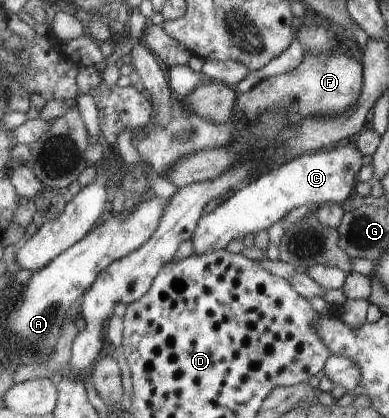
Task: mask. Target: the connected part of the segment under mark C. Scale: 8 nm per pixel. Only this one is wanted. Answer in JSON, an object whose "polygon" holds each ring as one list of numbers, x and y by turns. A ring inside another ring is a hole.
{"polygon":[[345,142,343,146,332,150,322,149,320,152,303,154,278,168,259,174,233,193,233,196,224,199,216,210,200,218,191,239,193,253,204,256,211,250,226,250,232,240,243,240,249,234,256,236,258,232,270,228,288,212,304,204,310,204,314,208,325,203,349,204,355,193,358,172,362,170,364,162,364,154,354,143]]}

